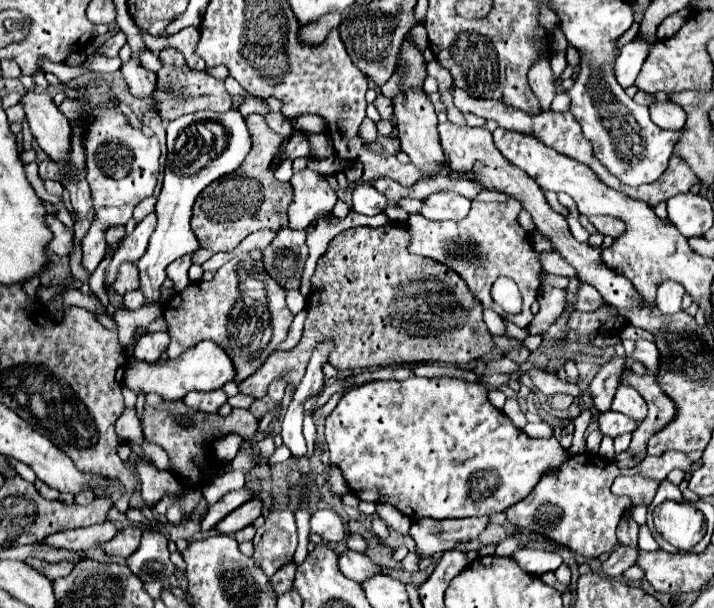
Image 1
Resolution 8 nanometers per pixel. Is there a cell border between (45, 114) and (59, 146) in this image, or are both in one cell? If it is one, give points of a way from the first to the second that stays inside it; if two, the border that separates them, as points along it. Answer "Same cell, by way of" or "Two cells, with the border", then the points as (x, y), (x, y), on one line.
Same cell, by way of (50, 130)

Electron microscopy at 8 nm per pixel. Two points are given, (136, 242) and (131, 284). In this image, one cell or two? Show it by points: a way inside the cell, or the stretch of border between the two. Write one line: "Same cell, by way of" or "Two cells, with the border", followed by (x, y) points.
Two cells, with the border (111, 287), (113, 285), (113, 282), (115, 281), (115, 278), (117, 277), (117, 270), (123, 262), (129, 261), (136, 263)

